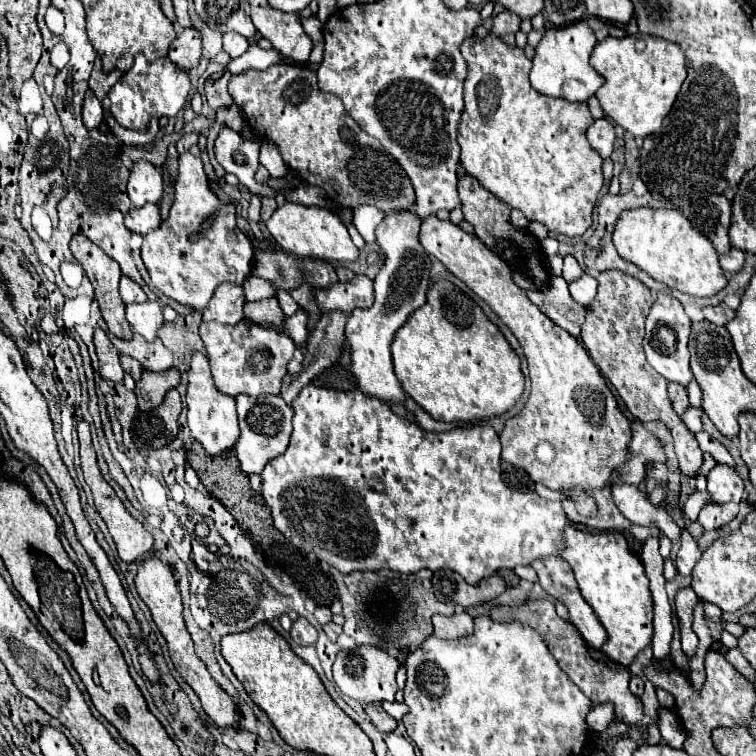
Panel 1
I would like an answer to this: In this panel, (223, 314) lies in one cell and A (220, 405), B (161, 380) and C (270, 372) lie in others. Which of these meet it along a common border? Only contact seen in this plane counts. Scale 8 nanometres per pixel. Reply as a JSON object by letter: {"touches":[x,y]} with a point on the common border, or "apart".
{"A":"apart","B":"apart","C":{"touches":[223,323]}}

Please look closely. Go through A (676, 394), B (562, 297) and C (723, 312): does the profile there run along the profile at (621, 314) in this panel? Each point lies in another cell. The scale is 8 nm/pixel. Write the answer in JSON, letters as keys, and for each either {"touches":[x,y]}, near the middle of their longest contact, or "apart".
{"A":{"touches":[671,403]},"B":{"touches":[583,323]},"C":"apart"}

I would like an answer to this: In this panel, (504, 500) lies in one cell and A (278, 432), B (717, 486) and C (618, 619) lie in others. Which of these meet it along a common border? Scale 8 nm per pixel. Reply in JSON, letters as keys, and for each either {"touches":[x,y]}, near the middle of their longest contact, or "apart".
{"A":{"touches":[288,440]},"B":"apart","C":{"touches":[564,539]}}

